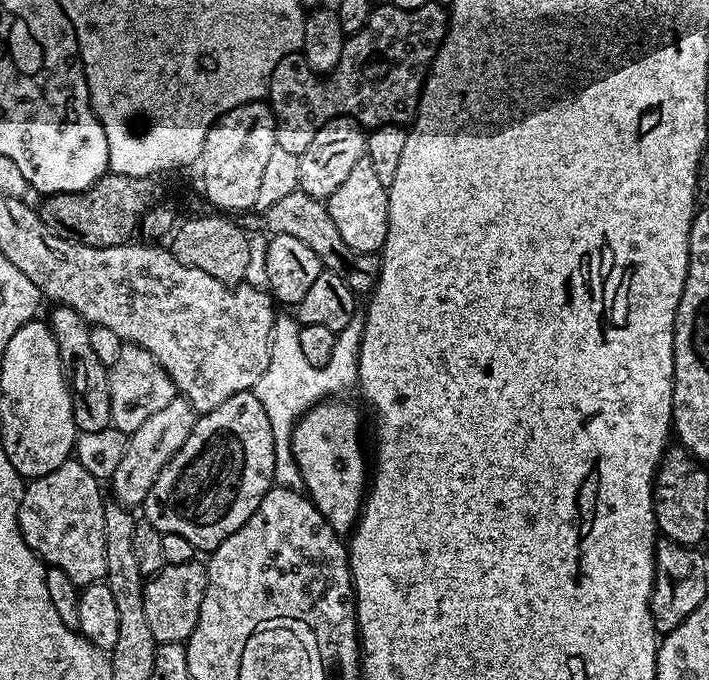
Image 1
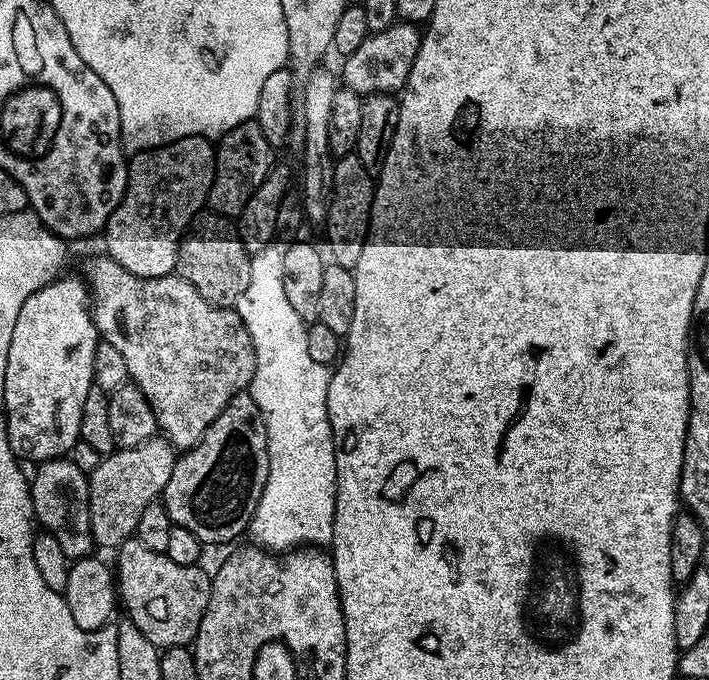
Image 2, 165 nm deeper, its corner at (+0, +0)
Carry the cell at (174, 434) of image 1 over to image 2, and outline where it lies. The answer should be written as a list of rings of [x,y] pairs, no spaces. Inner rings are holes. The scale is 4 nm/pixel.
[[[157,434],[138,446],[117,448],[101,459],[100,465],[88,476],[88,505],[93,541],[104,548],[119,549],[135,533],[138,518],[147,504],[163,493],[178,459],[177,449]]]

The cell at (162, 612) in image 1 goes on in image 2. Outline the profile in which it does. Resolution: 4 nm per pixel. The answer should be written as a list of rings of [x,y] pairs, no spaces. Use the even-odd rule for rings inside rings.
[[[135,538],[125,540],[115,556],[116,590],[123,615],[161,650],[191,645],[208,609],[212,576],[204,573],[200,564],[178,566],[178,562],[170,562],[163,552],[146,550]]]

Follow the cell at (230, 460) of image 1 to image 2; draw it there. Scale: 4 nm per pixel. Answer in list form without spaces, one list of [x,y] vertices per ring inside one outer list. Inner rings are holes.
[[[247,391],[238,393],[214,418],[214,422],[204,431],[202,438],[193,448],[187,449],[177,459],[174,474],[170,474],[170,482],[166,482],[162,493],[162,503],[177,528],[190,530],[205,545],[224,544],[243,533],[252,520],[254,510],[258,506],[258,498],[262,498],[262,490],[268,477],[268,439],[266,426],[254,398]]]

